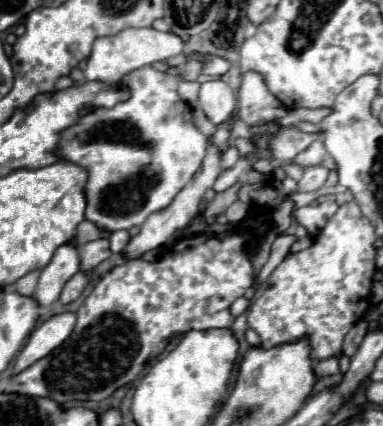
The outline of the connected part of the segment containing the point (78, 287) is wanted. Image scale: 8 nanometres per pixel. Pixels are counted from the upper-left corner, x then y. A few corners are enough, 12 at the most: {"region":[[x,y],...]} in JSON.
{"region":[[74,274],[62,294],[60,302],[74,302],[86,288],[86,274]]}

